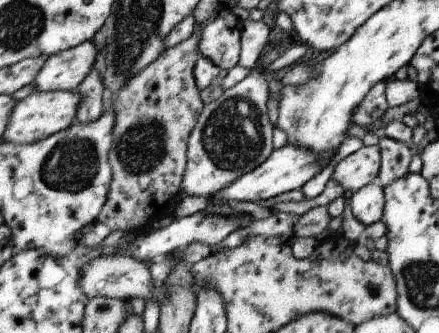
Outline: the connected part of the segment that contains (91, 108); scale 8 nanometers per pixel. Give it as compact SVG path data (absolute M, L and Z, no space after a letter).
M92 68L90 75L74 90L80 95L83 102L80 102L81 108L75 119L77 123L96 122L104 113L102 108L102 94L104 94L104 80L100 77L97 70Z

